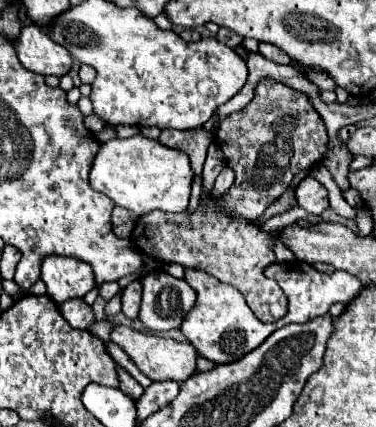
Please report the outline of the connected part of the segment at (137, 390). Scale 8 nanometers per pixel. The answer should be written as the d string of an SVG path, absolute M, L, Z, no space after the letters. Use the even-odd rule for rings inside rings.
M117 366L117 372L119 372L119 380L121 380L121 390L127 394L127 396L131 396L133 400L139 400L141 398L141 394L143 394L143 386L137 382L137 380L133 380L125 370L121 370L119 366Z

